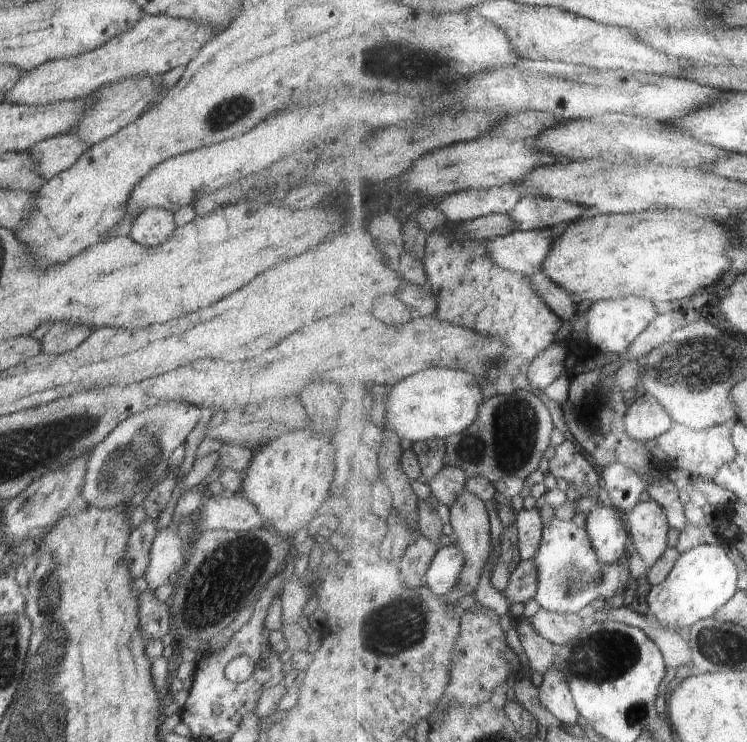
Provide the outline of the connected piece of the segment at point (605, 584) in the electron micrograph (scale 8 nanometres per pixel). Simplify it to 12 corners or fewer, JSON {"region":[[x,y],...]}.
{"region":[[554,518],[536,562],[542,609],[578,614],[625,594],[587,524]]}

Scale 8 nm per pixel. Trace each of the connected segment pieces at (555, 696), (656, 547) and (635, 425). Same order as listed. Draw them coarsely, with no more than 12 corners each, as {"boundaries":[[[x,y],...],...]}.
{"boundaries":[[[558,668],[539,678],[542,704],[563,726],[581,714],[568,678]],[[656,500],[626,517],[650,570],[668,550],[669,515]],[[639,393],[624,424],[652,445],[676,423],[652,394]]]}

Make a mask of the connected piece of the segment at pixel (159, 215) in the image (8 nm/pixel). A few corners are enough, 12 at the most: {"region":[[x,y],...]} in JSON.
{"region":[[147,208],[128,236],[144,248],[170,240],[170,210]]}

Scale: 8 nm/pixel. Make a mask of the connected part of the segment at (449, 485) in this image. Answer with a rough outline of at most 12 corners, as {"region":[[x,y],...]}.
{"region":[[446,466],[429,484],[451,509],[466,490],[469,476]]}

